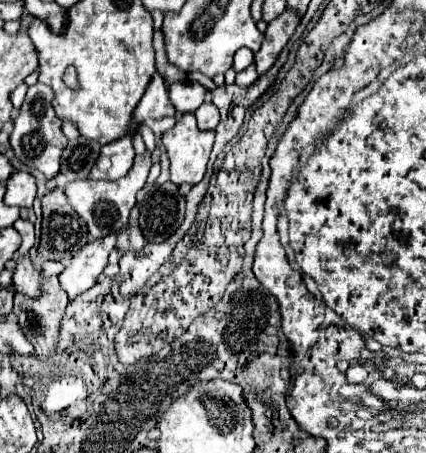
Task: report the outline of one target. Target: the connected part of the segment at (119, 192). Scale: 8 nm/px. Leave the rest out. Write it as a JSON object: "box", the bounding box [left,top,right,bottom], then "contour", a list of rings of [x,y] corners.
{"box":[65,151,151,239],"contour":[[[145,151],[141,155],[135,155],[135,163],[129,169],[129,173],[121,179],[115,181],[93,181],[93,179],[83,179],[83,181],[71,181],[65,187],[67,199],[73,205],[73,209],[85,219],[89,233],[95,239],[101,239],[117,229],[121,229],[129,221],[129,211],[135,205],[135,195],[141,191],[141,187],[147,181],[151,167],[151,151]]]}

